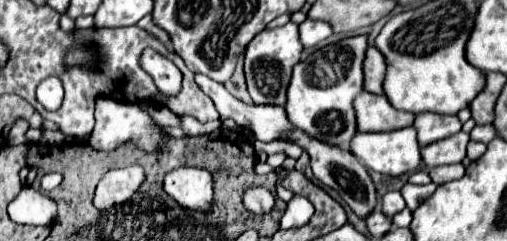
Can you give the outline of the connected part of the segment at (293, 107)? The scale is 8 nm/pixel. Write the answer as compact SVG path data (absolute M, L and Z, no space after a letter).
M351 36L335 44L315 50L293 68L293 78L287 90L285 110L289 120L319 142L333 146L349 146L357 134L357 120L353 110L355 96L363 90L363 58L367 50L367 36Z

